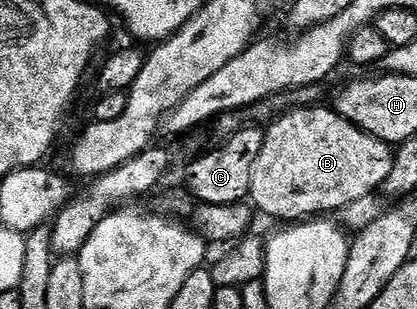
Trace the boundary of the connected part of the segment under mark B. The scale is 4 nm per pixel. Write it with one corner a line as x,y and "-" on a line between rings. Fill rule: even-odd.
321,105
286,109
268,123
263,148
259,148
259,156
255,156
255,164
251,168
249,198
252,205
269,218
305,220
310,216
328,215
328,210
339,211
361,196
380,191
392,170
395,150
390,143
363,132
356,122
349,122
328,105

